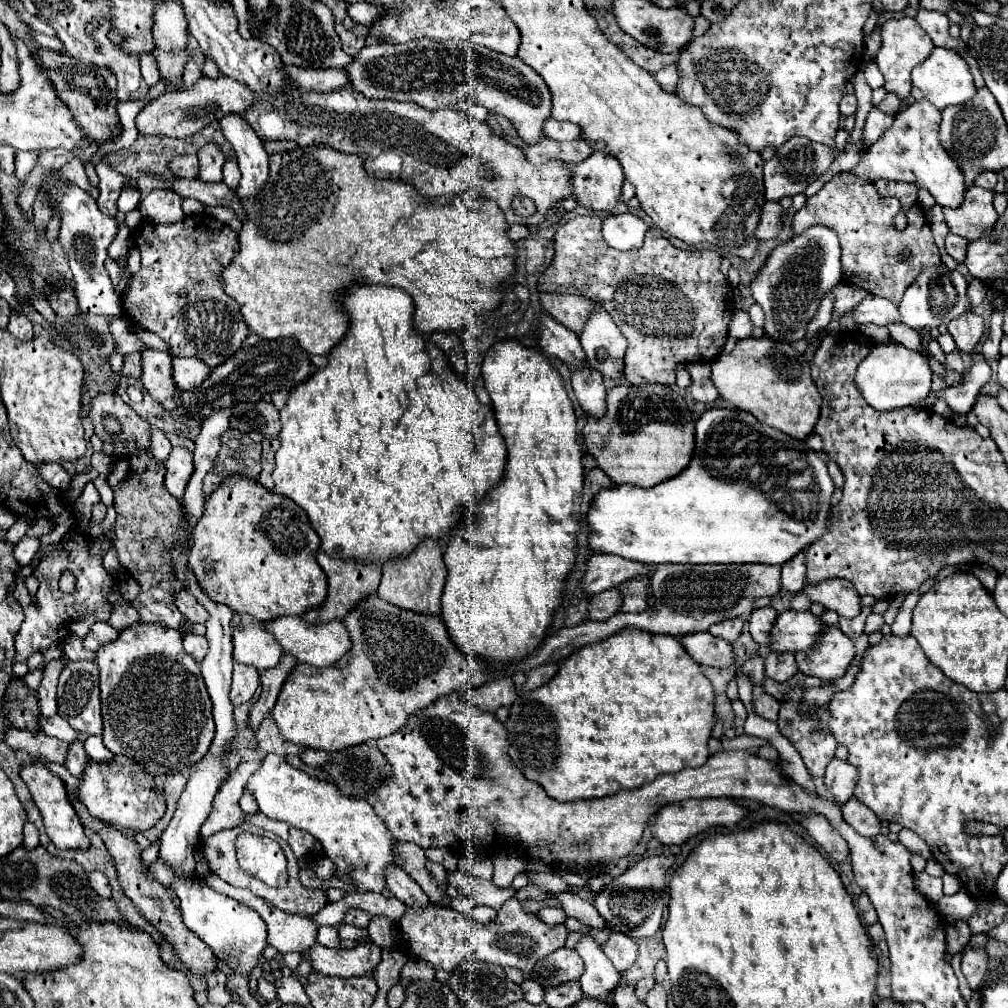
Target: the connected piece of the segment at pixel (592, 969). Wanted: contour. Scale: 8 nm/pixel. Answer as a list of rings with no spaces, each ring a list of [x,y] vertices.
[[[589,935],[577,943],[577,953],[585,961],[585,973],[579,979],[583,997],[595,1001],[605,999],[617,987],[621,977],[619,971],[613,967],[613,963],[609,963],[601,947],[597,947],[595,939]]]

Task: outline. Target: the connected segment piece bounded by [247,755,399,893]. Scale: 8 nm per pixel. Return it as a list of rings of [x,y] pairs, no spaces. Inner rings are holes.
[[[267,755],[247,787],[253,791],[261,813],[311,833],[333,861],[335,875],[349,875],[355,887],[363,881],[363,893],[381,893],[387,887],[385,869],[399,865],[393,855],[397,839],[365,799],[341,795],[333,783],[309,777],[301,769],[291,767],[281,755]]]

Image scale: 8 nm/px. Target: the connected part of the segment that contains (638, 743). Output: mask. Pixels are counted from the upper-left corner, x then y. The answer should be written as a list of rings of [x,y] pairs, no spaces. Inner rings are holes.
[[[623,629],[601,643],[575,651],[549,683],[519,693],[511,705],[505,729],[509,733],[509,757],[525,779],[541,785],[557,801],[577,801],[637,789],[661,773],[705,765],[713,721],[713,687],[703,675],[701,665],[681,647],[679,639]]]

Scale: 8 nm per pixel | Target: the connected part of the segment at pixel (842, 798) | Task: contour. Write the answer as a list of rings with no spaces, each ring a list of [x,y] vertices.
[[[833,759],[823,779],[825,779],[825,787],[835,797],[835,801],[843,805],[853,795],[853,789],[857,783],[857,769],[853,769],[847,761]]]

